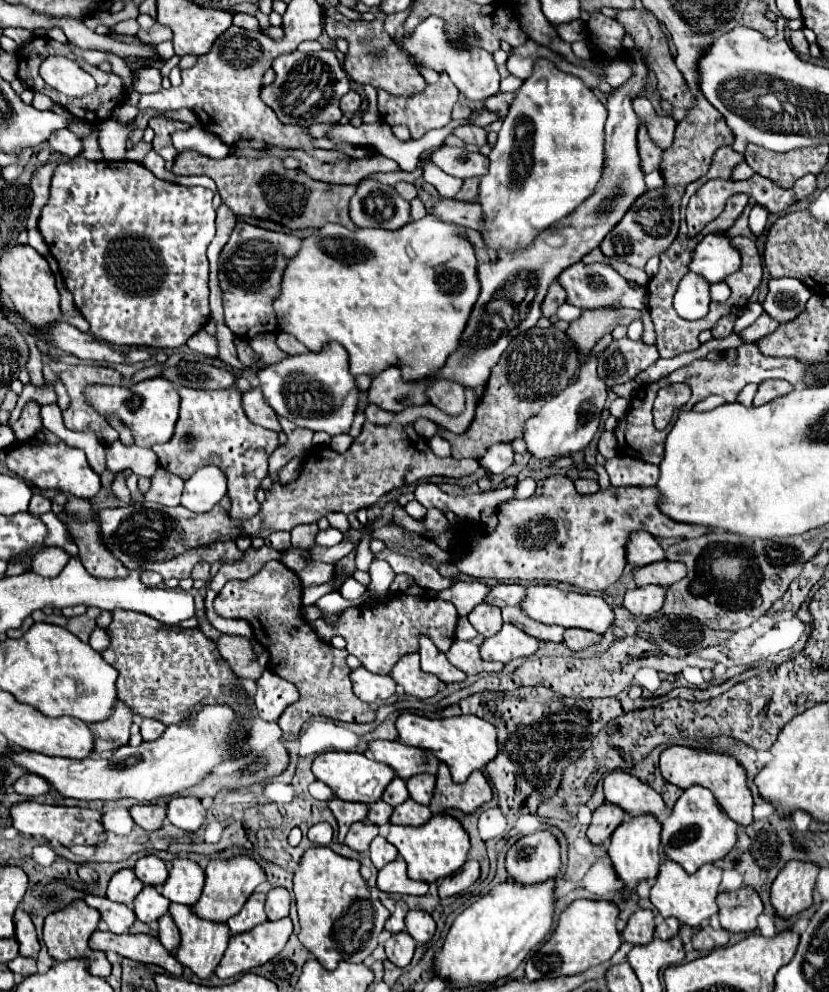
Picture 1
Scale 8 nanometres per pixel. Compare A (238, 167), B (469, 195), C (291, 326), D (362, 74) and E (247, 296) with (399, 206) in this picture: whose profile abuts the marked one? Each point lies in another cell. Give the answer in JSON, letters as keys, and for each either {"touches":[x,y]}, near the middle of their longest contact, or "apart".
{"A":{"touches":[348,207]},"B":"apart","C":{"touches":[383,227]},"D":"apart","E":"apart"}

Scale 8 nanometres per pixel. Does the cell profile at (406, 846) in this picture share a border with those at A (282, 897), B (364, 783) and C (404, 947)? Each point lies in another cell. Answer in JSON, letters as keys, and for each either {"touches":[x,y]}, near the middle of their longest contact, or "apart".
{"A":"apart","B":"apart","C":"apart"}

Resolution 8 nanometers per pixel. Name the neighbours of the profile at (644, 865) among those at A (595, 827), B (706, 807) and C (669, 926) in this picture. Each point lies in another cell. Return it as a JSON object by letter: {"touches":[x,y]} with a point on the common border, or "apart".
{"A":{"touches":[616,827]},"B":{"touches":[660,838]},"C":"apart"}

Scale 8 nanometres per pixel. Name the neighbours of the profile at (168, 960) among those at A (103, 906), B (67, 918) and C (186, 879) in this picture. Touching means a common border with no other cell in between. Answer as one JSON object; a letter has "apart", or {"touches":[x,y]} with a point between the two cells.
{"A":{"touches":[118,933]},"B":{"touches":[91,947]},"C":"apart"}

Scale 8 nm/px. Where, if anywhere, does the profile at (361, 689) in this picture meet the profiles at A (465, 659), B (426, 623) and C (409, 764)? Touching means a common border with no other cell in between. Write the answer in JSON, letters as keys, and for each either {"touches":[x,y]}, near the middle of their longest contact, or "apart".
{"A":"apart","B":{"touches":[374,672]},"C":"apart"}

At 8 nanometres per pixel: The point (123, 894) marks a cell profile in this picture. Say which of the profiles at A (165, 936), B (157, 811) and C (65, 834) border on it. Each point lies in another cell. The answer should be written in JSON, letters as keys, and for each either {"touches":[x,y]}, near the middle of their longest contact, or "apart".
{"A":"apart","B":"apart","C":"apart"}

